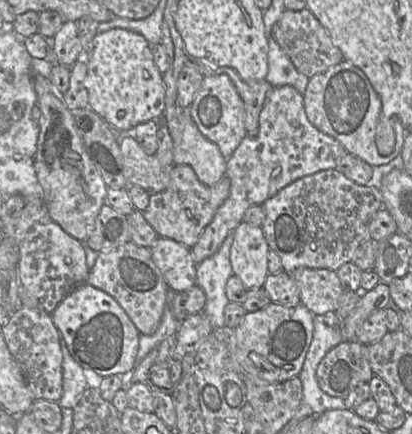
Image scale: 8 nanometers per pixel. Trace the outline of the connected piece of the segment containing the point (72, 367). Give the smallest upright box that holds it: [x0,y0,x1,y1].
[58,330,87,409]

